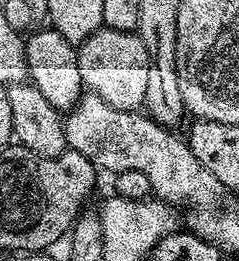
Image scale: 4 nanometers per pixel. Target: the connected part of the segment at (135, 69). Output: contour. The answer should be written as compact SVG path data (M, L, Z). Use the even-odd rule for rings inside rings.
M102 27L78 45L81 82L87 92L97 94L113 110L140 111L146 105L145 90L149 86L149 50L135 32L122 32Z

